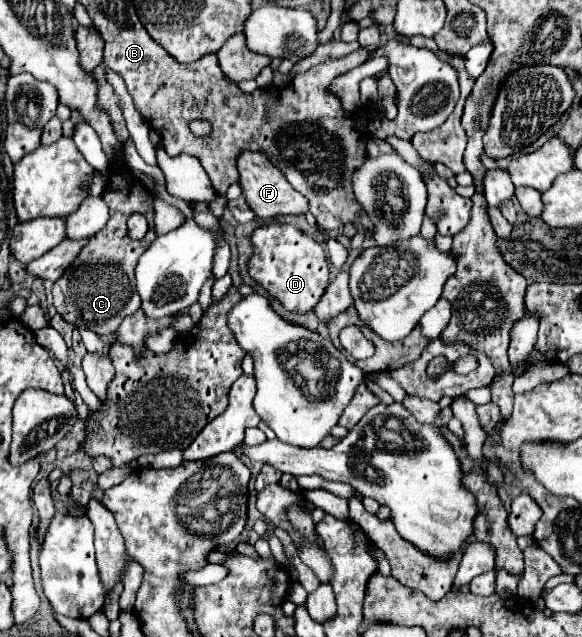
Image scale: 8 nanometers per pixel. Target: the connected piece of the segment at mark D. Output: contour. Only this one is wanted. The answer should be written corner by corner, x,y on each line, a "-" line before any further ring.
270,223
252,231
250,235
252,255
248,259
248,275
262,285
272,297
276,297
286,311
308,313
316,307
318,299
322,299
330,269
324,247
310,235
302,233
294,225

